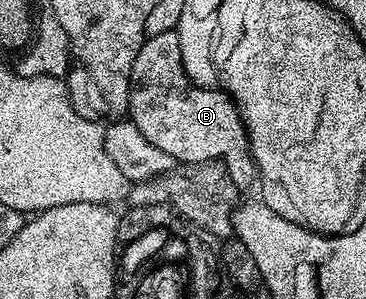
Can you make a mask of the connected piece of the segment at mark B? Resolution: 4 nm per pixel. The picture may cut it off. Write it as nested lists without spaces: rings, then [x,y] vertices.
[[[176,31],[166,34],[154,34],[147,37],[138,50],[138,58],[134,58],[130,70],[130,98],[128,99],[128,116],[132,124],[146,134],[149,142],[154,142],[158,150],[166,150],[170,158],[174,158],[184,166],[199,166],[208,160],[220,160],[230,170],[230,178],[234,178],[234,186],[247,190],[258,180],[256,163],[248,145],[248,132],[240,121],[240,112],[232,103],[232,97],[219,87],[199,88],[188,81],[186,70],[182,66],[182,50],[178,46]]]

